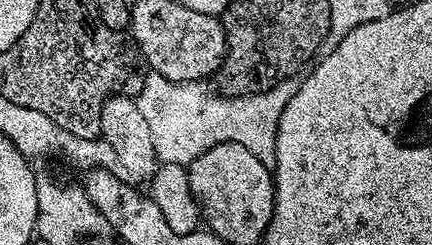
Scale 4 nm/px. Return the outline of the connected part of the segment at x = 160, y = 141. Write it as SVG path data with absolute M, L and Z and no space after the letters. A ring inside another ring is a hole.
M145 73L142 92L135 95L138 108L150 127L150 137L154 140L157 163L178 164L185 168L202 152L214 148L214 144L242 144L262 164L270 168L276 165L276 133L278 120L290 104L294 92L298 92L301 79L293 76L283 78L260 94L229 96L214 91L204 82L175 82L166 80L161 74Z

